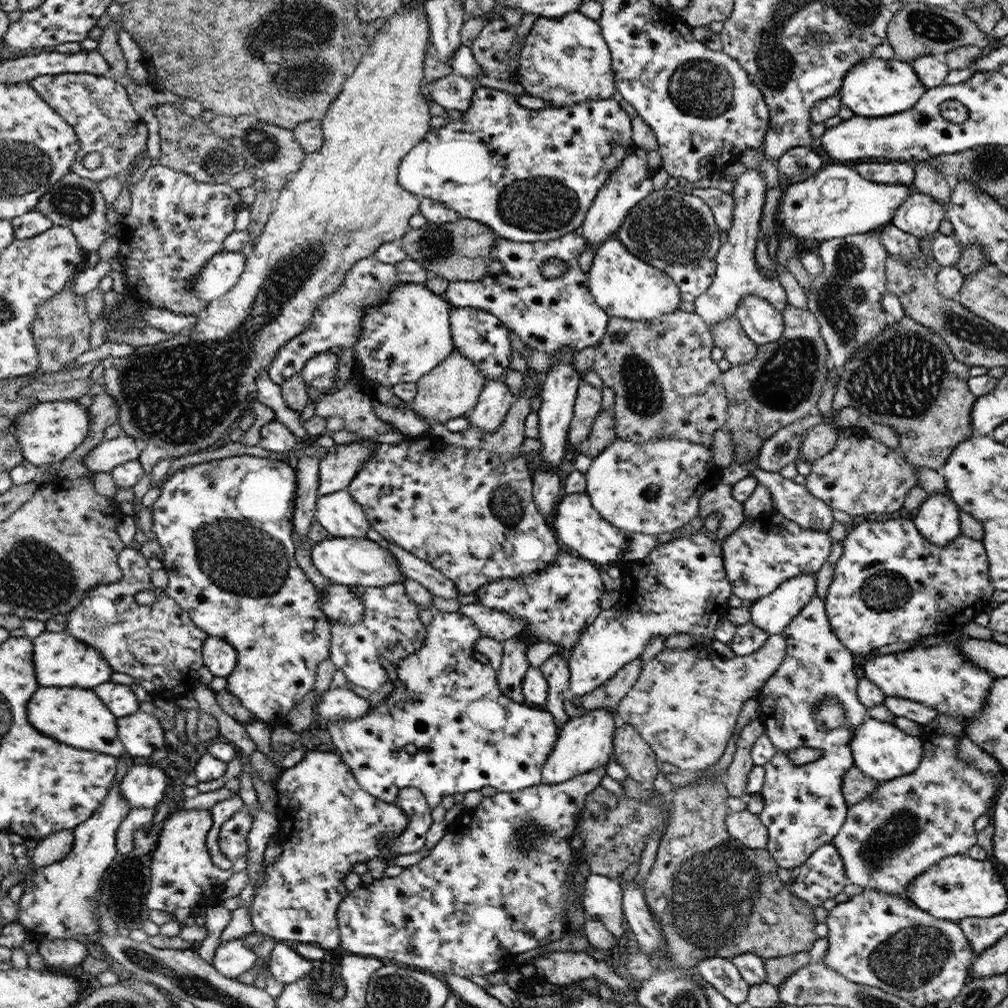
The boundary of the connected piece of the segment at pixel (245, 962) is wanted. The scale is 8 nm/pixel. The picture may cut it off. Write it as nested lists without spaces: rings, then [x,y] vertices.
[[[239,939],[221,942],[214,953],[212,965],[226,978],[238,978],[256,966],[257,955]]]

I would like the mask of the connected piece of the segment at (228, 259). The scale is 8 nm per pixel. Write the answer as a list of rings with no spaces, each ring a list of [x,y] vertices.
[[[220,251],[206,263],[206,266],[193,280],[191,289],[199,299],[206,299],[210,304],[229,294],[246,272],[245,257],[247,254]]]

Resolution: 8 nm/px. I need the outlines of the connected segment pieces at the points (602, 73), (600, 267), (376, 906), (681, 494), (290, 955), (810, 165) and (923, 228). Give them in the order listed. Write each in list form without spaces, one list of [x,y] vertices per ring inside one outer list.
[[[580,11],[561,17],[538,17],[526,33],[519,52],[519,66],[512,78],[522,85],[528,95],[546,100],[549,108],[612,98],[617,86],[614,86],[615,72],[610,66],[610,51],[600,22]]]
[[[618,238],[604,241],[590,257],[592,261],[588,280],[591,293],[610,316],[628,320],[653,320],[679,310],[683,297],[671,275],[636,258]]]
[[[607,764],[599,766],[591,772],[580,774],[578,777],[571,778],[570,781],[560,784],[540,783],[512,793],[498,791],[494,796],[484,797],[476,807],[464,808],[451,825],[445,826],[446,832],[435,848],[419,863],[407,866],[402,873],[394,877],[374,879],[371,885],[363,885],[344,898],[338,911],[340,935],[343,936],[340,938],[340,947],[349,955],[375,957],[388,963],[403,964],[427,973],[468,978],[472,974],[484,976],[488,973],[498,972],[506,965],[506,958],[508,960],[516,955],[560,940],[566,935],[566,907],[570,901],[583,903],[586,880],[592,873],[586,861],[577,863],[577,854],[569,838],[577,826],[577,816],[579,816],[579,812],[583,812],[589,793],[595,790],[600,785],[602,777],[606,776],[606,766]]]
[[[616,437],[614,442],[610,444],[610,447],[602,451],[600,455],[595,456],[590,469],[585,474],[587,488],[585,492],[591,497],[591,502],[599,513],[607,519],[608,522],[619,527],[620,530],[626,533],[644,533],[650,534],[650,536],[658,536],[662,532],[676,531],[684,524],[688,524],[697,514],[699,510],[699,503],[701,502],[701,496],[714,486],[720,484],[720,478],[723,472],[723,468],[716,466],[712,461],[712,448],[706,447],[706,445],[696,445],[696,443],[690,443],[690,441],[682,441],[680,439],[655,439],[654,441],[646,441],[646,443],[632,443],[631,441],[622,441],[622,439]]]
[[[277,941],[269,960],[270,973],[278,982],[290,984],[314,970],[314,962],[303,958],[292,947]]]
[[[794,147],[787,150],[774,164],[784,176],[812,177],[822,168],[822,158],[810,147]]]
[[[913,189],[896,210],[890,223],[919,238],[935,233],[940,222],[947,218],[946,208],[930,197]]]

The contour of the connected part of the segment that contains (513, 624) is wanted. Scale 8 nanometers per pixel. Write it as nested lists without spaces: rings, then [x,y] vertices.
[[[477,602],[460,605],[459,613],[471,618],[479,627],[482,636],[501,643],[527,629],[527,620],[523,620],[521,616],[512,616],[503,610],[486,608]]]

